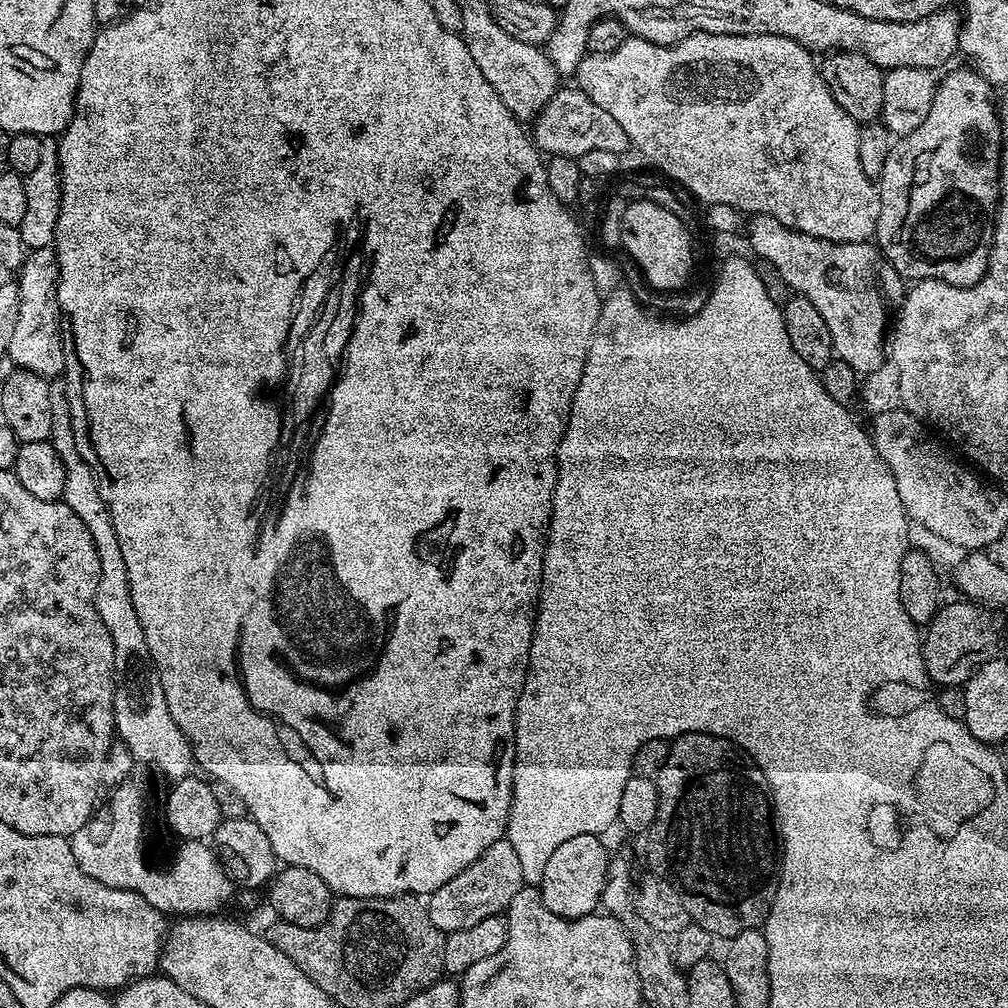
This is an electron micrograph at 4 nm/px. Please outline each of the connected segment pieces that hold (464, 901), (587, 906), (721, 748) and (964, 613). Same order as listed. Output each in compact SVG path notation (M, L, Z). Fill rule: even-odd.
M505 838L494 842L462 874L450 878L438 890L434 890L426 900L430 922L438 926L445 934L466 930L466 926L475 926L482 918L499 916L507 913L510 902L518 890L525 887L522 878L522 866L518 863L518 854L514 851L512 841Z
M577 834L575 838L562 842L562 846L550 854L550 862L546 862L538 887L540 897L550 910L554 910L554 914L576 920L579 916L593 915L601 907L610 859L610 851L602 841L600 836L594 834Z
M691 732L685 736L677 736L669 746L669 757L665 765L654 777L658 790L658 814L648 828L648 868L647 871L657 876L664 883L674 886L682 898L682 906L686 906L689 921L704 927L713 938L731 938L742 930L760 928L767 920L772 903L776 897L776 887L780 885L780 860L778 859L778 836L774 831L774 813L772 811L772 798L768 790L768 783L763 770L754 761L745 756L736 745L721 736L711 736L701 732Z
M957 600L950 604L941 605L938 614L932 619L925 629L921 652L923 654L923 664L926 666L927 674L931 678L933 685L937 687L961 687L966 684L969 677L973 675L988 660L997 657L997 652L1002 638L1002 626L996 618L997 613L989 607L979 605L969 600Z

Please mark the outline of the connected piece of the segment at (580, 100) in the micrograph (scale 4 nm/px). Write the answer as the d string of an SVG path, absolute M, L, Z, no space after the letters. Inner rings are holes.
M571 86L572 88L563 87L557 89L555 95L552 96L550 102L543 108L543 110L536 117L532 129L533 143L540 149L541 153L545 155L574 157L579 159L582 154L586 154L591 150L609 150L609 152L616 155L625 155L625 151L631 149L629 142L629 135L626 130L613 117L610 112L598 106L589 95L579 87Z

